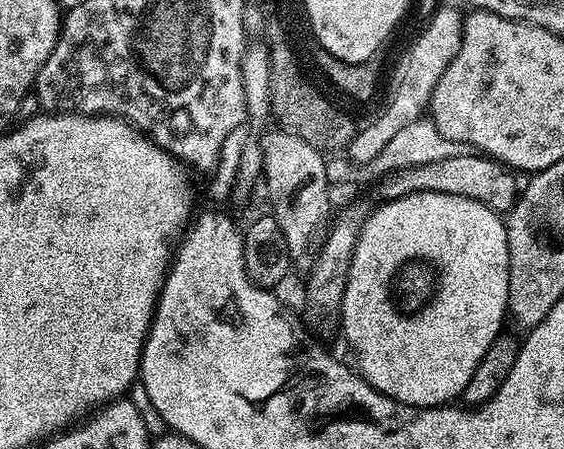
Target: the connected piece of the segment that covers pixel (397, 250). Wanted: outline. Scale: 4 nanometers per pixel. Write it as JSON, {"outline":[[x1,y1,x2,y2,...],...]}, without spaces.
{"outline":[[433,191,405,195,396,201,384,201,380,209,369,213,361,227,361,235,357,239,357,247,353,251,353,263,349,267,349,283,345,287,343,308,341,310,341,337,351,344,355,352,354,364,358,372,377,391,381,391,394,401,406,405,422,405,424,407,443,407,454,399,462,398,469,379,473,379,473,371,477,371,477,363,485,359,485,351,504,332,503,321,508,320,507,300,509,299,509,243,507,242,507,226,504,218,485,207,485,203,477,203,473,199,461,199,461,195,441,195]]}

